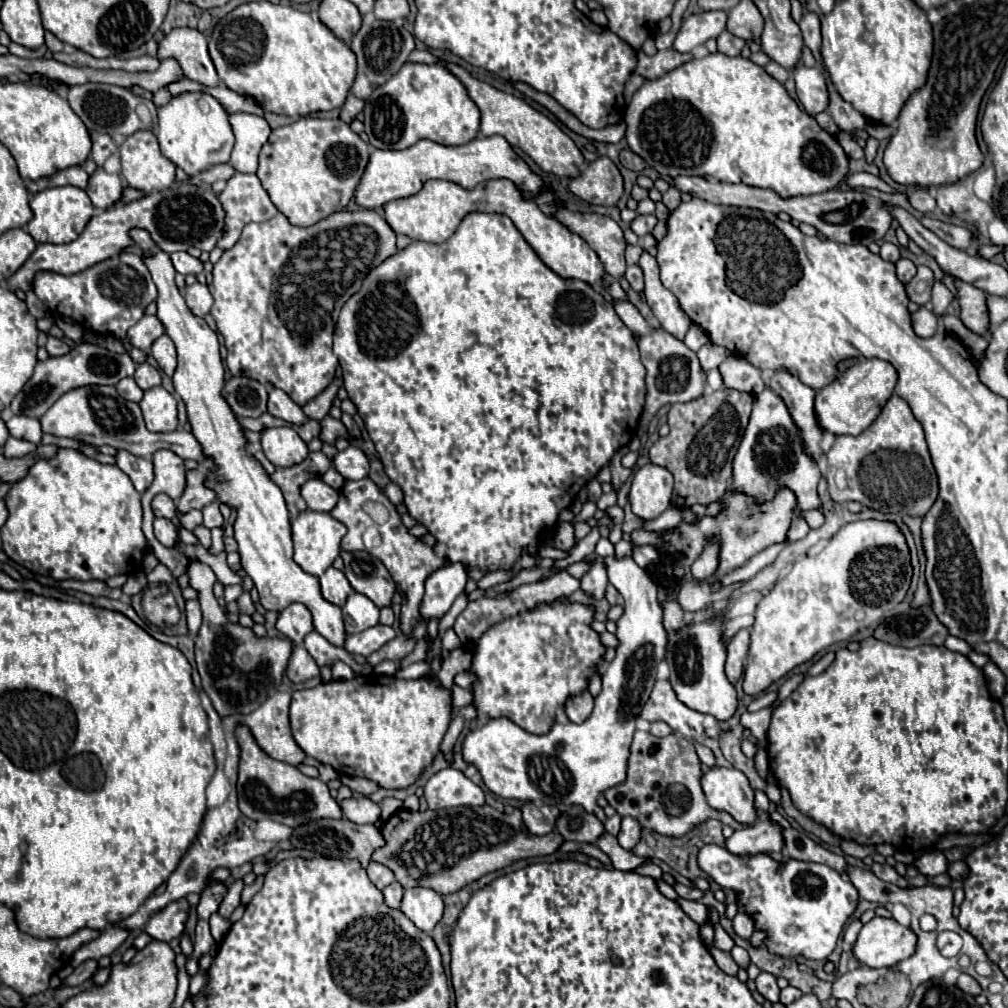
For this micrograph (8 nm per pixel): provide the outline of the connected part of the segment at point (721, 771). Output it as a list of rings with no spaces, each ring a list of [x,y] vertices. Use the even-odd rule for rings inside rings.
[[[709,768],[703,774],[703,792],[713,810],[731,814],[743,826],[757,822],[755,790],[743,772],[735,768]]]

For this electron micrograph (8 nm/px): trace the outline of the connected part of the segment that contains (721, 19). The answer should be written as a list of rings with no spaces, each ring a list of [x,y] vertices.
[[[723,10],[691,14],[683,20],[681,30],[673,42],[673,48],[677,52],[691,52],[695,46],[705,44],[709,38],[717,38],[725,30],[725,22],[727,12]]]

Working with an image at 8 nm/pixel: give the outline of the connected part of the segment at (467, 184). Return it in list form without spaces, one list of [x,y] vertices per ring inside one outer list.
[[[477,136],[463,146],[443,146],[433,140],[419,140],[407,150],[373,150],[367,170],[355,192],[355,200],[363,208],[379,208],[397,198],[409,198],[417,194],[427,180],[449,180],[465,190],[473,190],[485,180],[507,178],[511,180],[525,200],[539,198],[551,188],[541,174],[535,174],[523,158],[519,158],[503,136]]]

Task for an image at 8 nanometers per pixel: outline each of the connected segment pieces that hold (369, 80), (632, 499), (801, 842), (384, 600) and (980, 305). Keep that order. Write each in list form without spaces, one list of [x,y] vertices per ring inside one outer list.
[[[387,20],[365,22],[359,28],[359,32],[353,36],[353,42],[351,42],[351,50],[357,56],[357,78],[351,86],[351,92],[357,98],[367,100],[375,88],[383,86],[391,76],[395,76],[399,72],[399,68],[407,62],[407,56],[413,48],[415,48],[413,36],[397,22],[387,22]]]
[[[655,464],[641,466],[629,490],[629,504],[633,508],[633,514],[641,520],[657,518],[671,506],[671,492],[673,474],[669,470]]]
[[[785,828],[785,854],[789,858],[801,860],[801,862],[821,862],[831,866],[837,872],[847,872],[849,864],[843,856],[823,848],[821,844],[817,844],[815,840],[811,840],[805,832],[799,832],[795,828]]]
[[[341,552],[345,562],[345,576],[355,592],[365,594],[375,606],[391,606],[395,582],[381,560],[367,552]]]
[[[955,278],[957,302],[959,302],[959,318],[971,332],[979,336],[987,336],[989,332],[989,310],[987,310],[987,294],[959,278]]]

